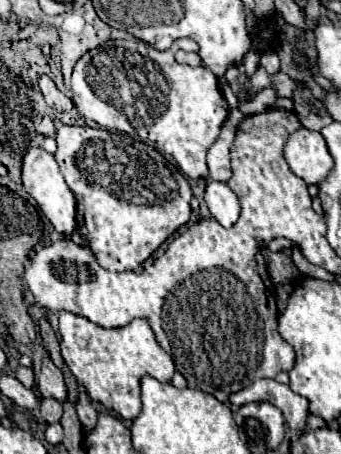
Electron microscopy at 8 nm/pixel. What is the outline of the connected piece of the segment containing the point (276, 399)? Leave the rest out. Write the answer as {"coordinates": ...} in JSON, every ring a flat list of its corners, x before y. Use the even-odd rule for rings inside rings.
{"coordinates":[[257,379,253,385,233,393,229,401,235,407,247,405,247,403,263,403,263,401,271,403,283,413,289,427,299,431,305,429,305,417,309,413,307,399,293,393,289,385,277,383,275,379]]}

